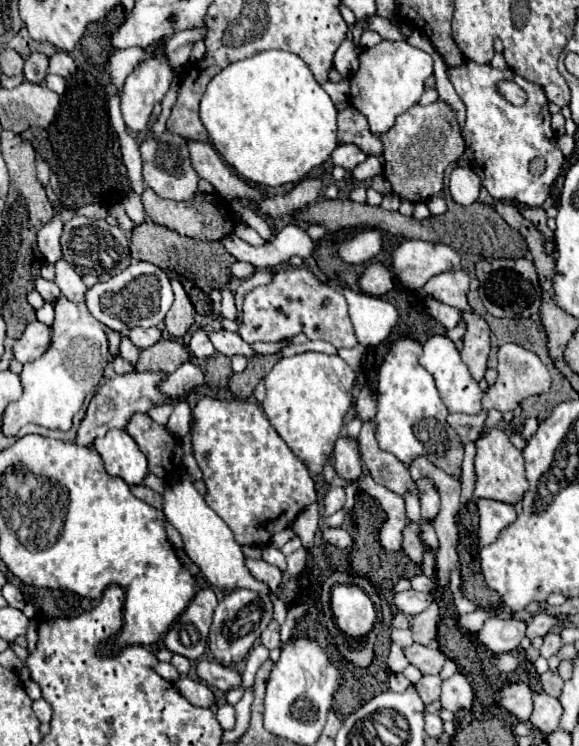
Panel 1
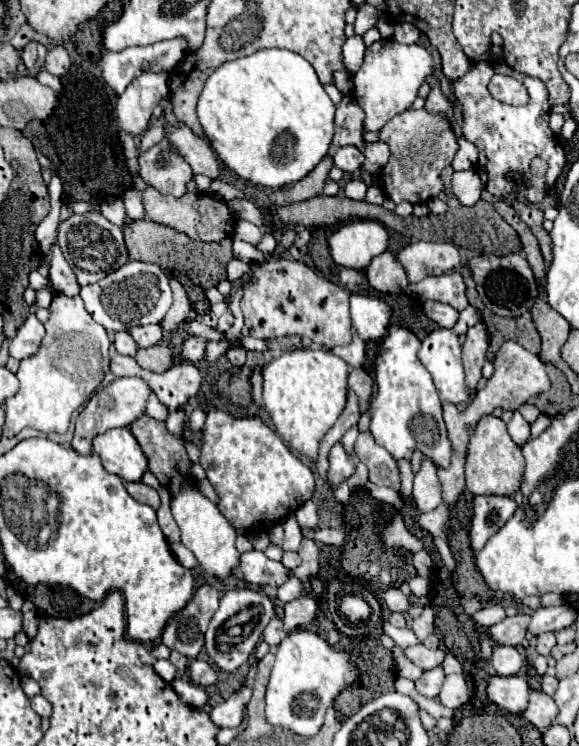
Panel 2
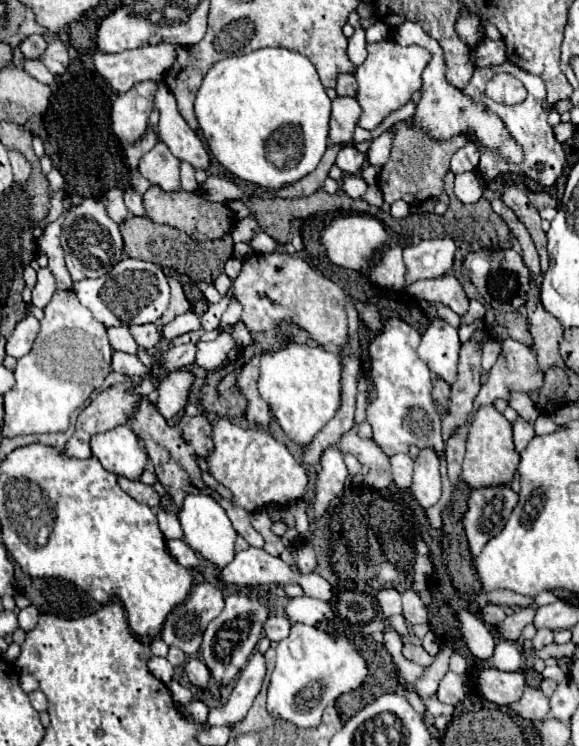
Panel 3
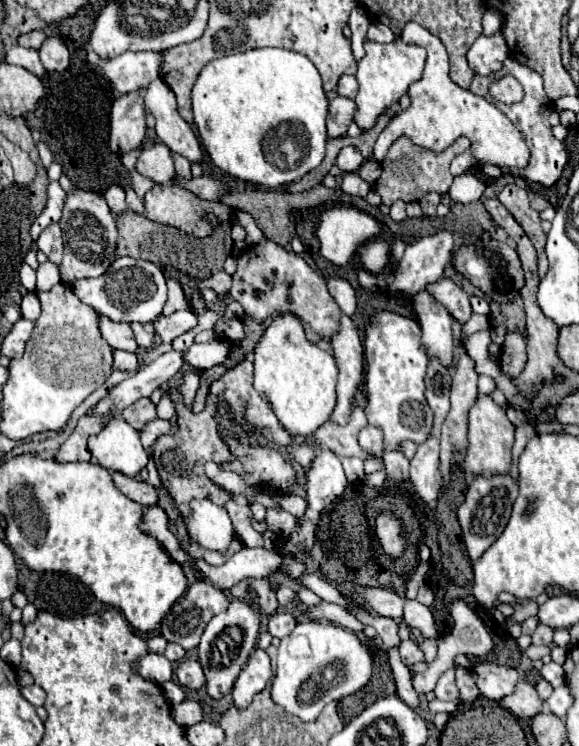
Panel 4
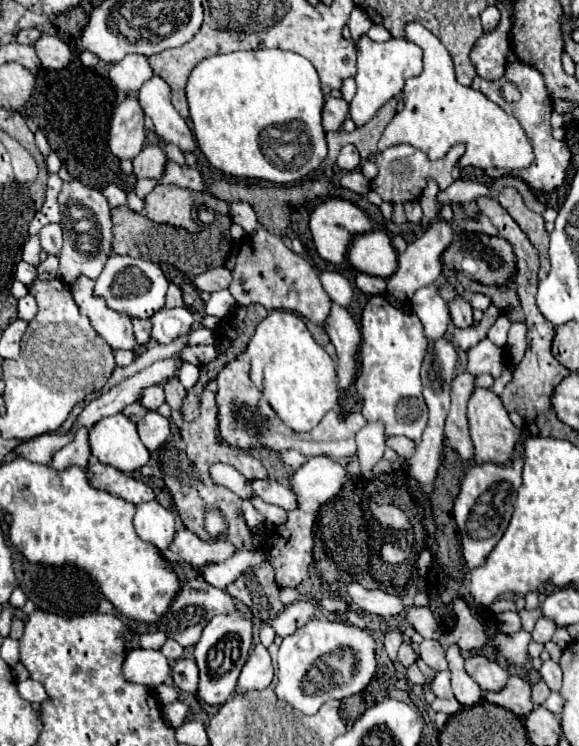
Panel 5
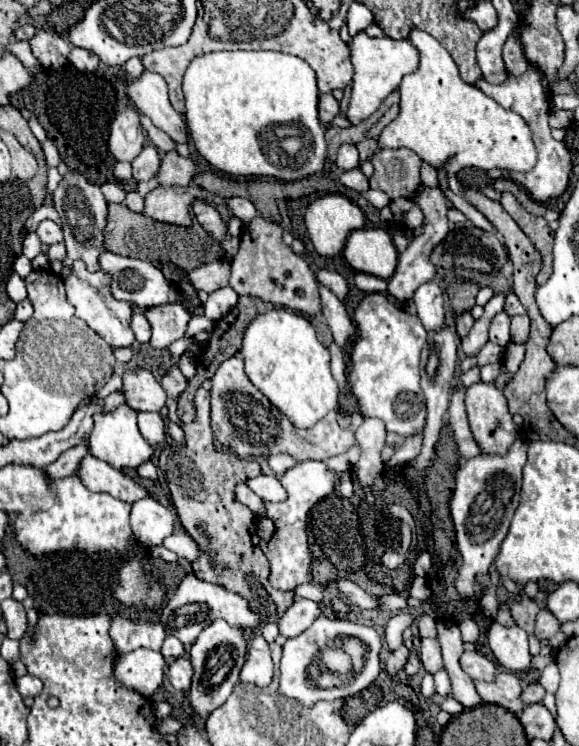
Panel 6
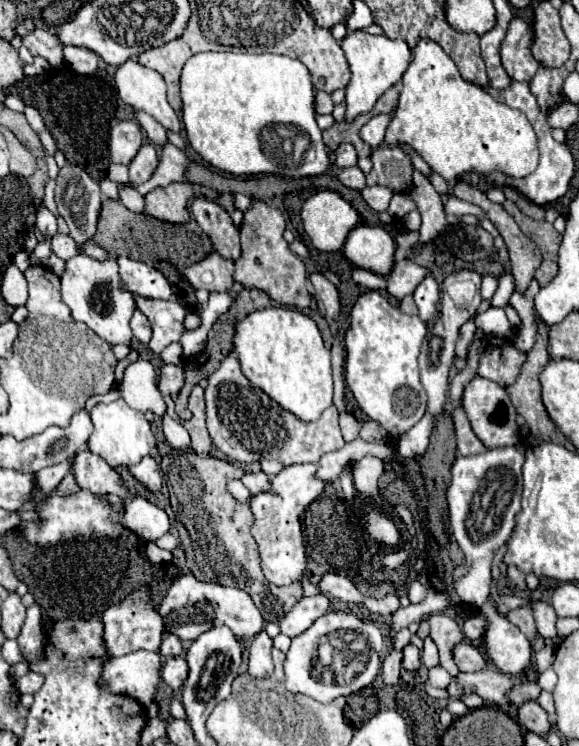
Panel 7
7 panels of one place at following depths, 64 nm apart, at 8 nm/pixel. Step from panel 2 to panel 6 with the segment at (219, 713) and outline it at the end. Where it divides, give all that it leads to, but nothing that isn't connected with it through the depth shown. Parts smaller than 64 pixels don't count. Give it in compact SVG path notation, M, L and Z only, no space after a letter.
M260 634L254 636L248 648L248 660L240 672L240 682L254 684L254 686L268 686L272 680L272 658L268 644Z

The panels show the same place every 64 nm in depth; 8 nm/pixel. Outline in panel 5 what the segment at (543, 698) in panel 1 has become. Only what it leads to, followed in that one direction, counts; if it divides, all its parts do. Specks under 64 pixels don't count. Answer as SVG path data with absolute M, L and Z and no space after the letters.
M512 676L508 680L508 686L500 692L484 692L484 698L492 704L498 704L510 712L514 712L516 716L528 716L528 712L532 712L534 702L530 698L530 684L518 676Z

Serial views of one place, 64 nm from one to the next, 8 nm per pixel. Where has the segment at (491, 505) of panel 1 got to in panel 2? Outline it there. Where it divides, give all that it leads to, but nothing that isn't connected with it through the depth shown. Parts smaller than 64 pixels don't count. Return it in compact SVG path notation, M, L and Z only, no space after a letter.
M476 496L470 542L474 550L484 548L488 538L496 534L516 512L516 502L506 496Z

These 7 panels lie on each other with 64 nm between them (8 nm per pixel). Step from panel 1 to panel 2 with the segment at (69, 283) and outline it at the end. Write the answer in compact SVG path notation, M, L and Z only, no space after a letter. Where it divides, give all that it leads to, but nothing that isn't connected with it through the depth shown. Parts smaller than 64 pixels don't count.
M58 244L54 246L52 258L50 258L50 280L60 294L66 294L66 296L78 296L80 294L80 284L76 280L76 274L72 272L70 264L64 260Z

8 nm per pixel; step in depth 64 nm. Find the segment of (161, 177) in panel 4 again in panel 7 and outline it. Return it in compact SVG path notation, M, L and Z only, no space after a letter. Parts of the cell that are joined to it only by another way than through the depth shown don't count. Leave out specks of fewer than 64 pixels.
M144 144L136 158L130 162L130 182L134 186L150 180L150 176L154 174L154 170L158 168L158 154L154 144Z

